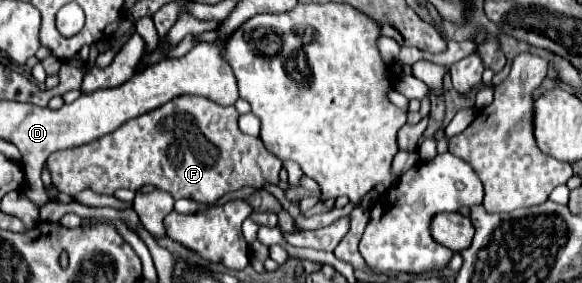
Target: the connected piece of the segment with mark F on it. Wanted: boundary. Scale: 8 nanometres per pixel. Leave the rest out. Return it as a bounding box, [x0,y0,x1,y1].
[47,96,283,202]

